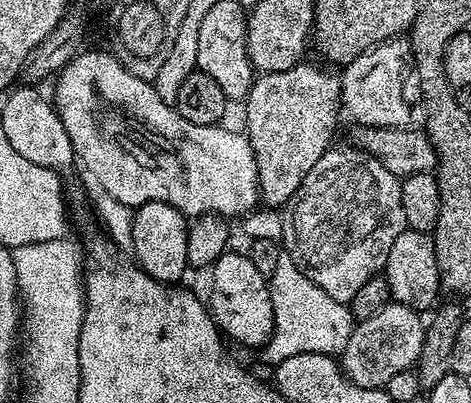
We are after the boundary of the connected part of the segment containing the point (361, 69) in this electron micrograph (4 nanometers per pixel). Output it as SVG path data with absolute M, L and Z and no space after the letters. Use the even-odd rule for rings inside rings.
M392 39L374 45L342 70L342 108L359 125L372 125L386 129L401 129L412 124L411 105L407 102L407 81L403 72L408 72L411 47L406 40Z

